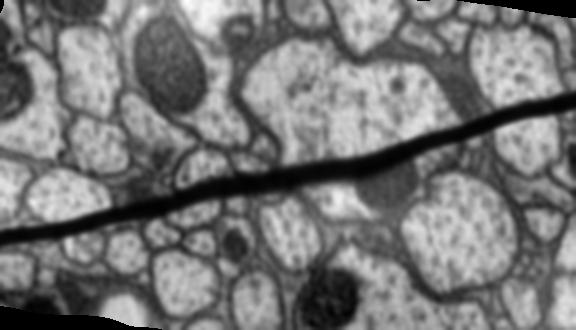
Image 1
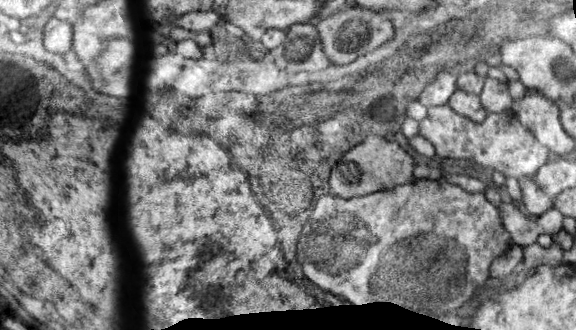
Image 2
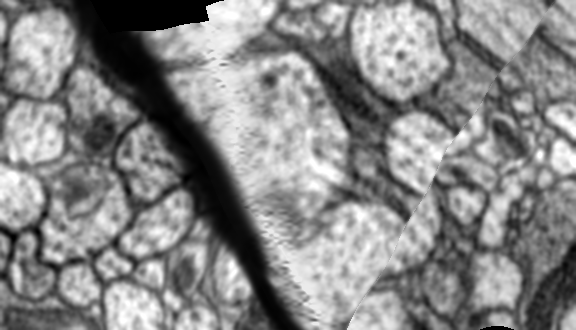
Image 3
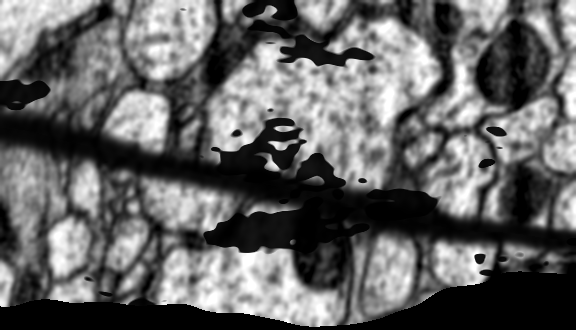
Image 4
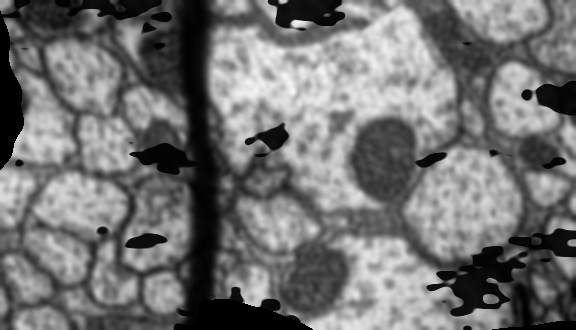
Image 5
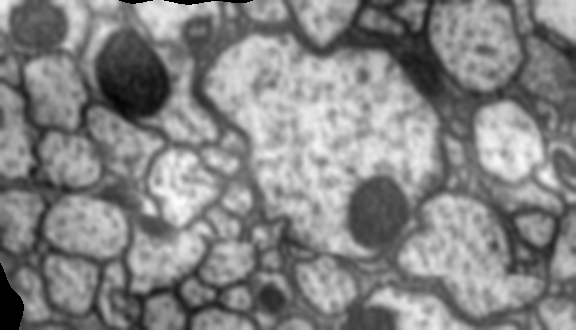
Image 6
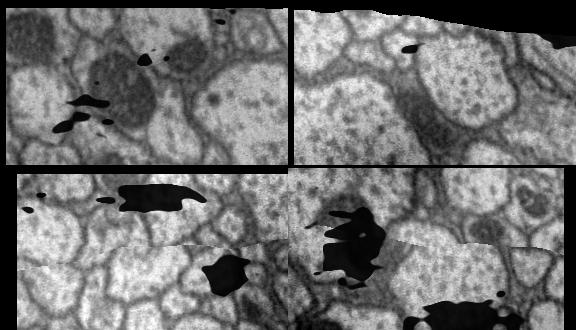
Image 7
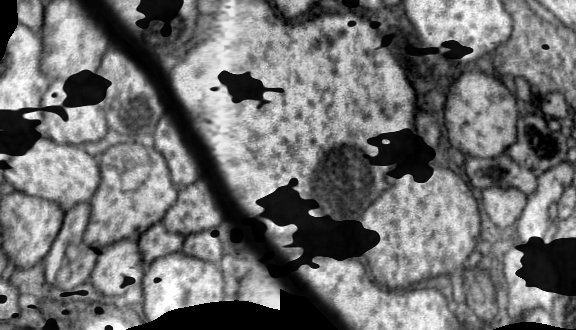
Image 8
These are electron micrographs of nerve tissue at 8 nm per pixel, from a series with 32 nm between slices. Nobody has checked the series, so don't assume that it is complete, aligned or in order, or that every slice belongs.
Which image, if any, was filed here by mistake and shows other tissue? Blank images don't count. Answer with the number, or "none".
2

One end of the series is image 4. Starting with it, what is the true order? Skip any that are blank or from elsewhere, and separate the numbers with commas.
4, 6, 1, 3, 8, 7, 5

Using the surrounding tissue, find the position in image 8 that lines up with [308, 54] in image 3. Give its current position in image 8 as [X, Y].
[364, 18]

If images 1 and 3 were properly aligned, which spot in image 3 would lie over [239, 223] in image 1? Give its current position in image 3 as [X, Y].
[196, 251]

